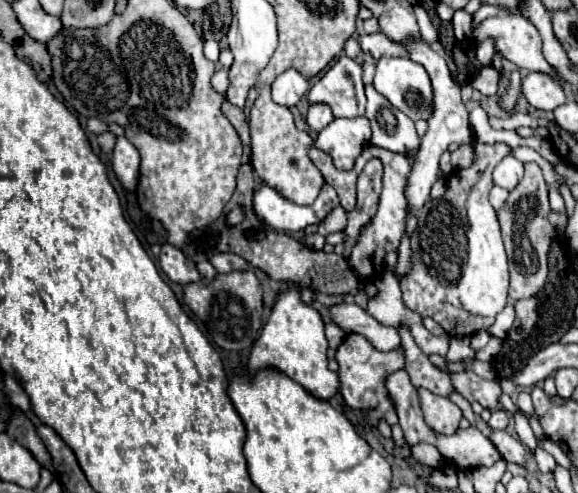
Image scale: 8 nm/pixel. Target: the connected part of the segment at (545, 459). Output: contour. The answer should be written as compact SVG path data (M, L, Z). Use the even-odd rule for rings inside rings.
M538 447L538 449L536 449L534 457L536 457L536 463L538 463L540 473L552 473L552 471L554 471L556 461L554 461L554 457L552 457L550 453L546 453L542 447Z

